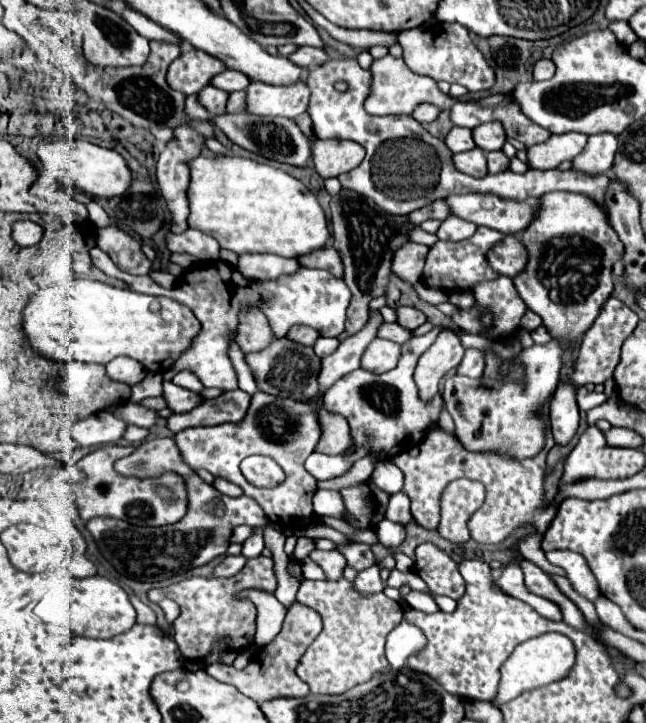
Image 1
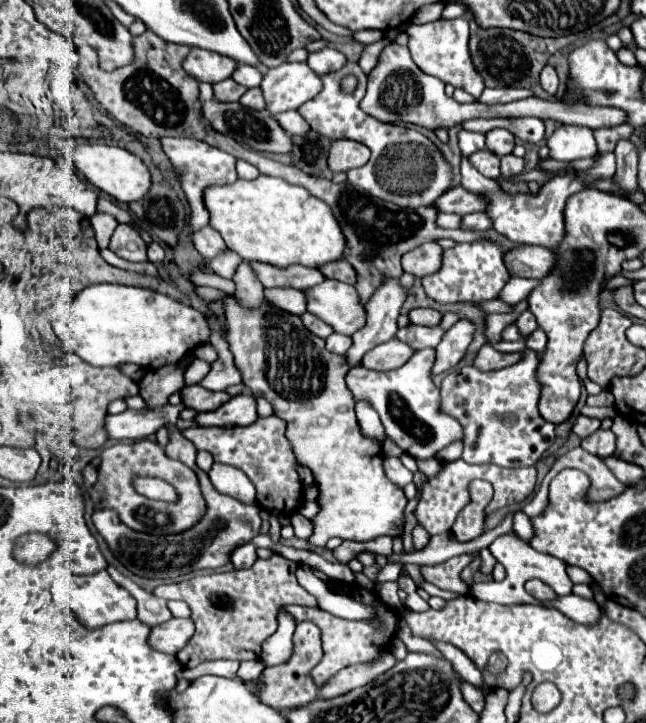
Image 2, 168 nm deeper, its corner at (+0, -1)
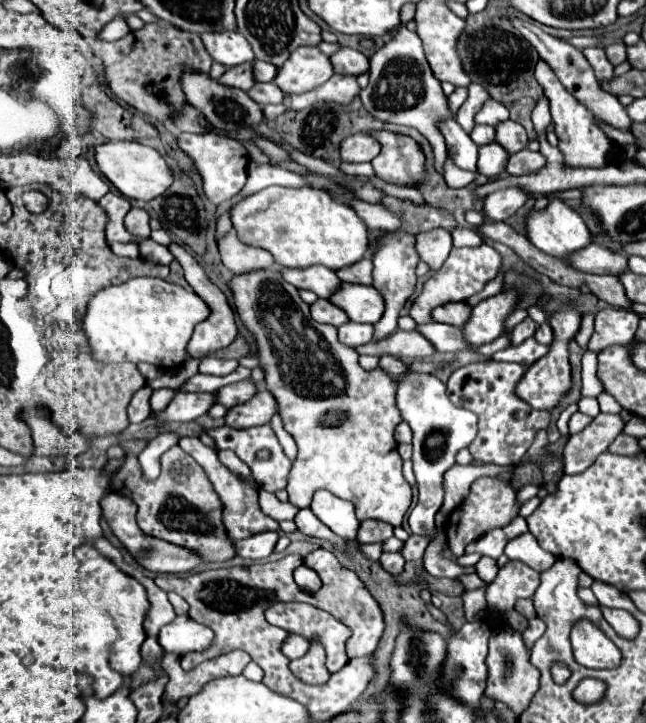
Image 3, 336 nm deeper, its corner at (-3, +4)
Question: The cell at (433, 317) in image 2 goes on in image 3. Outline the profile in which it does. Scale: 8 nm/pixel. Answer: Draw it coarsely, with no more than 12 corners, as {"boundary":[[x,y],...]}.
{"boundary":[[467,301],[435,309],[435,321],[465,327],[471,317]]}

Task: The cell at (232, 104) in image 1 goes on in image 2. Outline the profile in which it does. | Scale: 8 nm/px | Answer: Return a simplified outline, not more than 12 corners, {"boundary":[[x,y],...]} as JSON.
{"boundary":[[260,88],[246,90],[238,102],[252,110],[264,108]]}

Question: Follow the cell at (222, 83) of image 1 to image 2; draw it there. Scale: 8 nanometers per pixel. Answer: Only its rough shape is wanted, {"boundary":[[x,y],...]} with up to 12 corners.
{"boundary":[[240,64],[232,80],[254,88],[262,80],[258,68]]}

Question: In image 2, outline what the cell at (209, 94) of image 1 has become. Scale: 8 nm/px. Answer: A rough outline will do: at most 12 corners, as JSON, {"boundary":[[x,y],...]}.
{"boundary":[[232,78],[214,84],[218,102],[236,102],[246,88]]}

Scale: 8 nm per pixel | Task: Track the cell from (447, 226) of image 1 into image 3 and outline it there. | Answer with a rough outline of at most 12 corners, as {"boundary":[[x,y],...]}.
{"boundary":[[505,187],[485,197],[483,213],[505,221],[529,199],[525,189]]}

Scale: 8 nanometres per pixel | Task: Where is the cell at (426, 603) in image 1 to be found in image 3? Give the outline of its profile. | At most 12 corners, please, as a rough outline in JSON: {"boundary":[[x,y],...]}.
{"boundary":[[383,553],[379,561],[387,571],[399,575],[405,559],[401,553]]}

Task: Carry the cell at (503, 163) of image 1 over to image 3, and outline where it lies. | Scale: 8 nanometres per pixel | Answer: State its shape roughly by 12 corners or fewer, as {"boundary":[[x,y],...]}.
{"boundary":[[523,149],[511,155],[507,173],[527,175],[545,167],[545,157]]}

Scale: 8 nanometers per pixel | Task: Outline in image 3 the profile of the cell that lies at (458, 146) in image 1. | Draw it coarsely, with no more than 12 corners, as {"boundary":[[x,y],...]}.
{"boundary":[[477,125],[471,139],[477,145],[495,141],[495,127]]}

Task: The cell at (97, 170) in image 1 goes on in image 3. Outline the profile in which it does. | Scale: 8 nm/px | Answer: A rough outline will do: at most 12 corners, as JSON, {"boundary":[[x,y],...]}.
{"boundary":[[137,141],[97,147],[101,173],[131,199],[163,195],[173,173]]}

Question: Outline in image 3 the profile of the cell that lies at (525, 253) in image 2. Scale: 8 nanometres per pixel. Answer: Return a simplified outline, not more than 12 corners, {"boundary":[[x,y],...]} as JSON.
{"boundary":[[599,243],[577,251],[567,263],[595,275],[627,271],[627,257]]}

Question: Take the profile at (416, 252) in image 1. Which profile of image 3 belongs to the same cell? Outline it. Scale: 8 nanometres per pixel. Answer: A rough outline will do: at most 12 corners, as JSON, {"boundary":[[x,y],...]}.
{"boundary":[[451,233],[417,235],[419,257],[441,269],[451,251]]}

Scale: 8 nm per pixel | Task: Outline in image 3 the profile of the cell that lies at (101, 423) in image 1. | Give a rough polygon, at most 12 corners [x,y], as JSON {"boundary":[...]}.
{"boundary":[[175,393],[159,421],[193,421],[215,405],[213,393]]}

